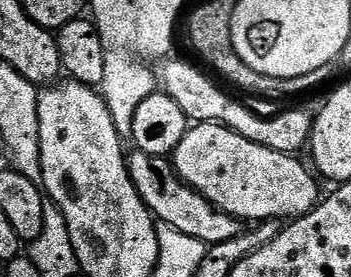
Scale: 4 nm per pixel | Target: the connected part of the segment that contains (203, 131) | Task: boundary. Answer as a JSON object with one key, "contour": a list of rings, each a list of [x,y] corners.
{"contour":[[[196,123],[188,127],[185,138],[181,138],[173,153],[175,174],[184,184],[199,192],[220,212],[227,212],[243,222],[275,222],[280,219],[278,216],[298,218],[312,212],[321,200],[320,181],[313,175],[312,169],[304,164],[294,155],[249,142],[249,138],[241,138],[241,134],[233,134],[233,130],[225,130],[225,126],[220,124]]]}

